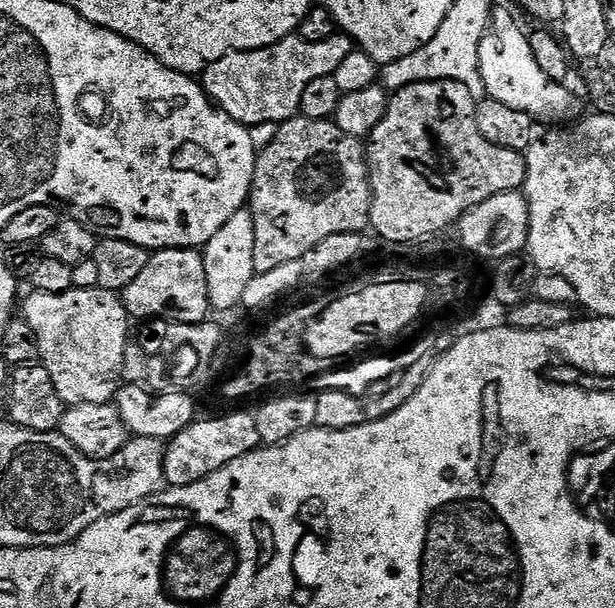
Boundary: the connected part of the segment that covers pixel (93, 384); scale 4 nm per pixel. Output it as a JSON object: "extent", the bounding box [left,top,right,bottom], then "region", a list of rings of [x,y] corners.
{"extent":[20,287,132,404],"region":[[[74,287],[64,294],[31,291],[29,295],[20,308],[22,318],[37,336],[40,362],[48,370],[63,404],[113,403],[122,386],[123,364],[132,336],[132,322],[121,295],[100,287]]]}

